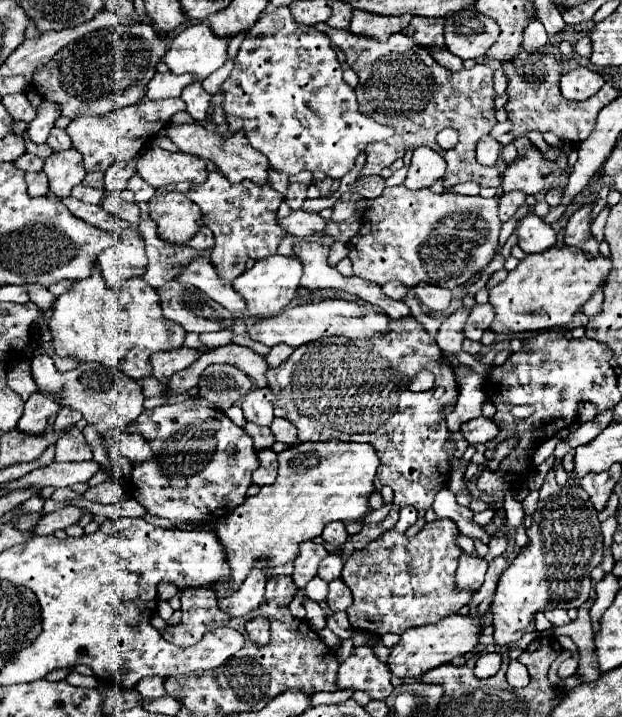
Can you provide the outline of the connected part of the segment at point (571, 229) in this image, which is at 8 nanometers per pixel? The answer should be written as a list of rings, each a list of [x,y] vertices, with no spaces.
[[[583,205],[575,215],[569,217],[569,223],[565,229],[565,245],[581,249],[585,255],[597,257],[599,243],[591,235],[591,209],[593,205]]]

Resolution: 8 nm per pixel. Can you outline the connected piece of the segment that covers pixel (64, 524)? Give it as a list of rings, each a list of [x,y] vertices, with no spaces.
[[[67,505],[67,507],[59,509],[59,511],[47,513],[47,515],[43,515],[43,519],[31,529],[31,535],[53,535],[53,533],[59,531],[59,529],[67,529],[69,525],[75,525],[75,523],[81,519],[83,513],[87,513],[87,511],[83,511],[83,509],[79,509],[79,507],[73,507],[73,505]]]

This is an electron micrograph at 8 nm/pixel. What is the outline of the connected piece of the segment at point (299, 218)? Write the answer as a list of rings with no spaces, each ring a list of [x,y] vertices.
[[[293,211],[289,217],[277,219],[277,223],[289,235],[297,235],[297,237],[313,235],[317,231],[323,231],[323,227],[325,227],[325,219],[321,215],[317,215],[317,213],[305,213],[305,211]]]

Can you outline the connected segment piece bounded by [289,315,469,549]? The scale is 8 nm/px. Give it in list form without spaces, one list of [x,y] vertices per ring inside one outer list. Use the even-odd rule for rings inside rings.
[[[405,317],[405,319],[397,319],[391,321],[389,325],[389,333],[385,333],[385,337],[371,337],[369,345],[365,345],[365,349],[369,349],[369,361],[373,361],[373,365],[369,365],[369,381],[373,381],[373,389],[369,389],[369,393],[365,393],[365,397],[361,397],[361,401],[353,401],[353,405],[345,405],[345,409],[325,409],[325,413],[305,413],[305,409],[297,409],[297,413],[289,413],[289,421],[297,427],[297,439],[299,441],[359,441],[359,443],[371,443],[375,445],[375,451],[379,455],[379,469],[377,469],[377,489],[381,489],[383,485],[389,485],[395,491],[395,501],[393,507],[389,511],[389,515],[381,521],[381,523],[371,523],[371,525],[363,525],[361,533],[351,537],[355,549],[365,549],[365,545],[369,545],[371,541],[375,541],[379,535],[383,535],[387,529],[393,529],[397,519],[399,519],[399,511],[405,505],[413,505],[419,513],[417,521],[407,529],[407,537],[417,535],[423,525],[425,525],[425,511],[433,505],[435,495],[447,487],[449,483],[449,473],[451,473],[451,459],[459,459],[465,449],[469,447],[469,443],[461,437],[461,431],[457,431],[459,435],[459,447],[457,447],[457,455],[447,455],[443,451],[443,445],[447,439],[453,439],[455,435],[447,429],[445,419],[441,417],[441,409],[445,405],[455,405],[457,401],[457,381],[455,381],[455,371],[449,365],[447,357],[441,353],[439,345],[435,343],[435,339],[425,331],[425,327],[415,319],[415,317]],[[419,371],[431,371],[435,375],[435,387],[429,391],[411,391],[409,389],[409,379],[419,373]]]

